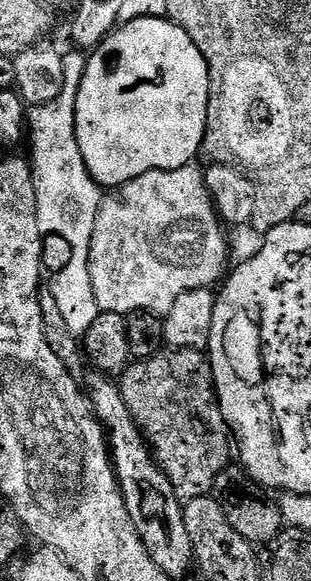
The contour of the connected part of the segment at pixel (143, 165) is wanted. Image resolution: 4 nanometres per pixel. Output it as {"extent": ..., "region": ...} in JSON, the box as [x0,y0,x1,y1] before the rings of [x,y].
{"extent":[75,17,209,189],"region":[[[133,17],[121,27],[121,31],[113,31],[105,40],[92,48],[86,61],[86,71],[79,85],[79,95],[75,100],[75,137],[78,139],[79,151],[82,153],[86,169],[94,181],[102,189],[116,189],[135,177],[143,177],[143,173],[152,171],[174,171],[180,167],[190,166],[197,154],[202,154],[205,142],[205,122],[207,121],[209,97],[209,67],[203,53],[191,41],[187,32],[168,18]]]}

